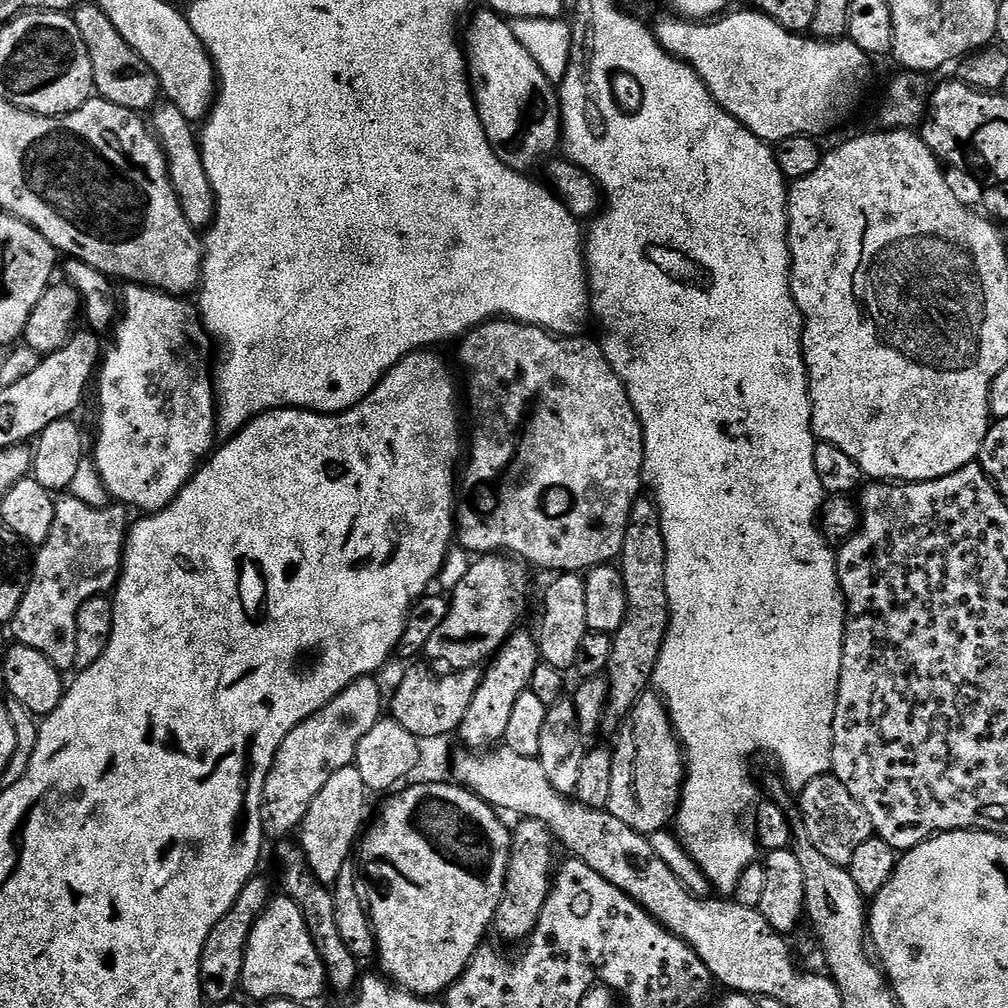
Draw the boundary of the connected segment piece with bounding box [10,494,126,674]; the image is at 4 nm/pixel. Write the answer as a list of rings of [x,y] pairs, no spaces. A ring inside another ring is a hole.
[[[71,494],[61,495],[56,500],[56,521],[50,538],[39,545],[36,565],[31,565],[28,589],[10,625],[11,639],[46,654],[62,674],[76,668],[76,623],[82,602],[111,593],[120,583],[126,539],[123,511],[120,506],[95,509]]]

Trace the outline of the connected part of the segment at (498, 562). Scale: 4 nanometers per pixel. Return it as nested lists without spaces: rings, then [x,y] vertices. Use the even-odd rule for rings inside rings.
[[[496,554],[475,559],[466,577],[450,594],[447,617],[427,642],[425,657],[444,662],[452,670],[477,668],[489,661],[519,627],[522,600],[528,590],[521,567],[521,563]]]

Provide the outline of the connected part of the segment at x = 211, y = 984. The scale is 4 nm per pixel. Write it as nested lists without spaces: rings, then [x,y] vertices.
[[[261,878],[249,880],[247,886],[238,894],[234,906],[226,910],[226,914],[210,930],[210,938],[206,938],[206,946],[202,946],[200,959],[200,990],[205,1001],[216,1006],[223,1006],[228,1000],[237,999],[242,988],[242,970],[244,969],[244,955],[250,934],[258,922],[258,918],[268,909],[274,893],[266,881]]]

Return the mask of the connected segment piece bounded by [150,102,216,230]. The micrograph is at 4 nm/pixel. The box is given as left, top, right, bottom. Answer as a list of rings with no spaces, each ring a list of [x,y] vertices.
[[[167,102],[161,103],[151,116],[150,127],[168,160],[170,182],[174,186],[174,194],[180,200],[182,214],[186,214],[186,222],[190,222],[190,226],[197,230],[211,228],[213,220],[216,219],[216,195],[210,186],[210,178],[206,178],[198,132],[197,129],[192,129],[195,128],[193,121],[188,120],[186,114],[178,110],[178,106]]]

